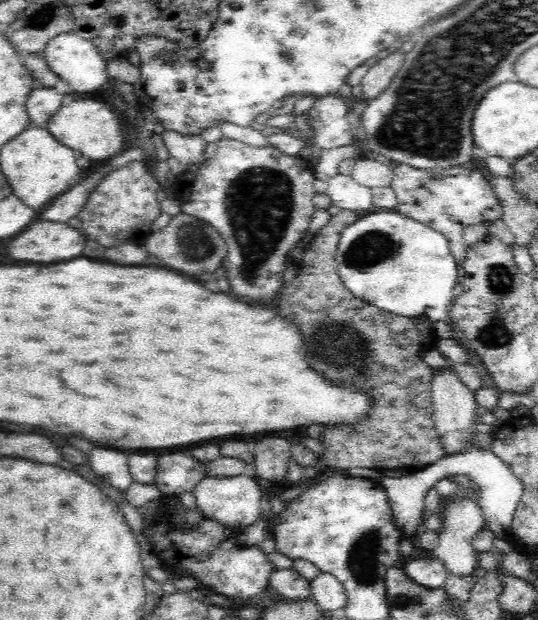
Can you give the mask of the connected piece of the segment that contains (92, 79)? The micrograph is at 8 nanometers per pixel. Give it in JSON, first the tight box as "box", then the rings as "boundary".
{"box":[43,32,113,92],"boundary":[[[71,32],[52,38],[43,51],[47,66],[60,78],[70,84],[74,92],[94,92],[110,86],[113,81],[107,72],[107,62],[89,40]]]}

